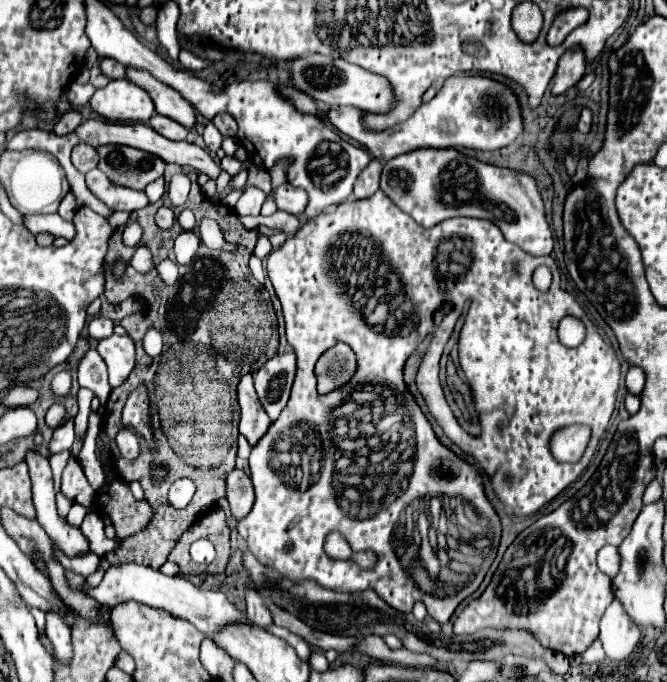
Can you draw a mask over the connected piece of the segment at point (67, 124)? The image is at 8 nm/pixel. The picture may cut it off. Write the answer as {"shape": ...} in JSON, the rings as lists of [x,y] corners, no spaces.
{"shape":[[[72,110],[72,112],[64,114],[64,116],[60,116],[60,120],[54,124],[54,132],[58,136],[70,134],[70,132],[74,132],[74,128],[78,128],[80,122],[82,122],[82,114],[76,112],[76,110]]]}

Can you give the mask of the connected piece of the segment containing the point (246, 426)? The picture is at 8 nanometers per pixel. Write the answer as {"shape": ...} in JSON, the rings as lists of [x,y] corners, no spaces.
{"shape":[[[242,374],[238,382],[238,404],[240,404],[240,434],[254,446],[268,430],[270,418],[266,416],[252,384],[252,374]]]}

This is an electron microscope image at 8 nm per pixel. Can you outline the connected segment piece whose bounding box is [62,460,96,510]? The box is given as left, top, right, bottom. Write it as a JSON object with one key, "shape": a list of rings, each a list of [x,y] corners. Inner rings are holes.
{"shape":[[[70,460],[62,472],[62,492],[72,502],[78,502],[78,504],[86,506],[88,510],[92,510],[92,498],[94,498],[96,490],[88,484],[88,480],[76,460]]]}

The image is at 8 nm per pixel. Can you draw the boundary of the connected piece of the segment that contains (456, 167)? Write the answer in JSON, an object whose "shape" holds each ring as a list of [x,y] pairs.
{"shape":[[[420,148],[388,160],[382,170],[380,188],[424,228],[454,216],[482,218],[492,220],[508,242],[532,256],[552,252],[554,238],[544,216],[544,204],[536,180],[528,174],[484,164],[454,148]]]}

